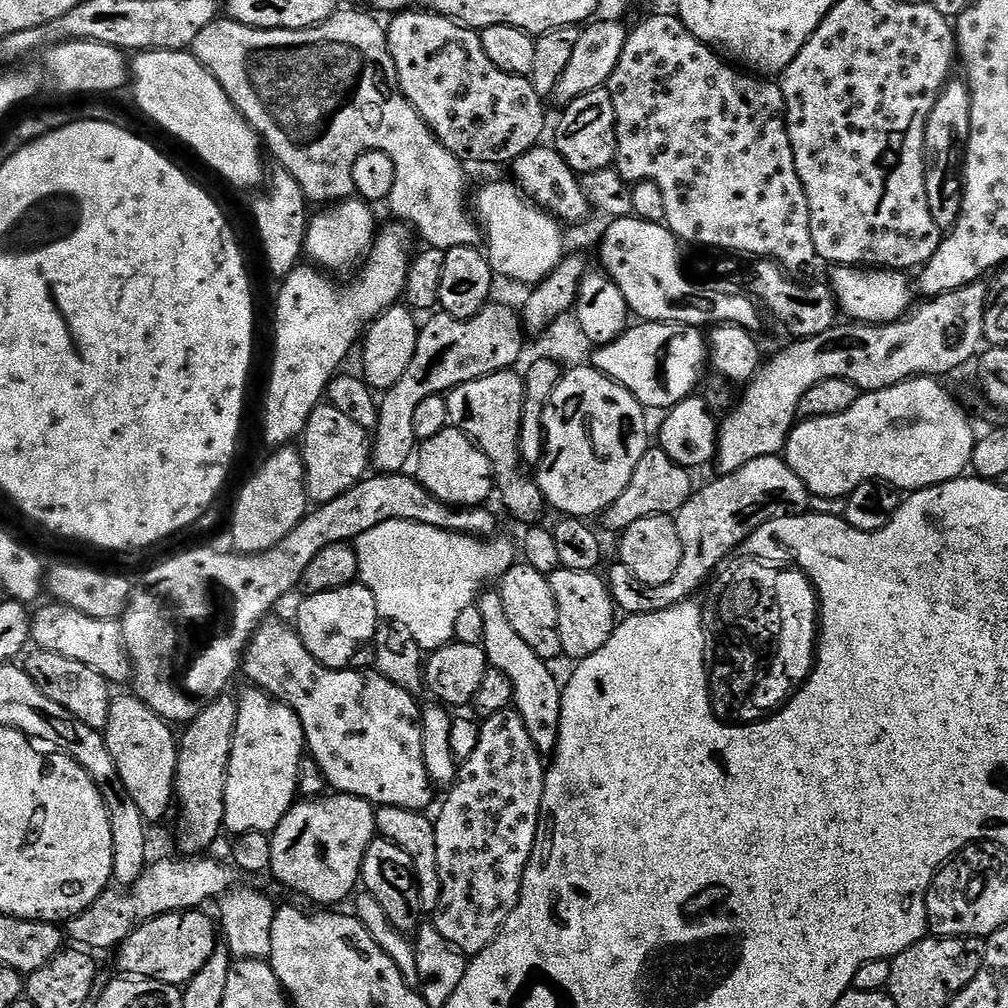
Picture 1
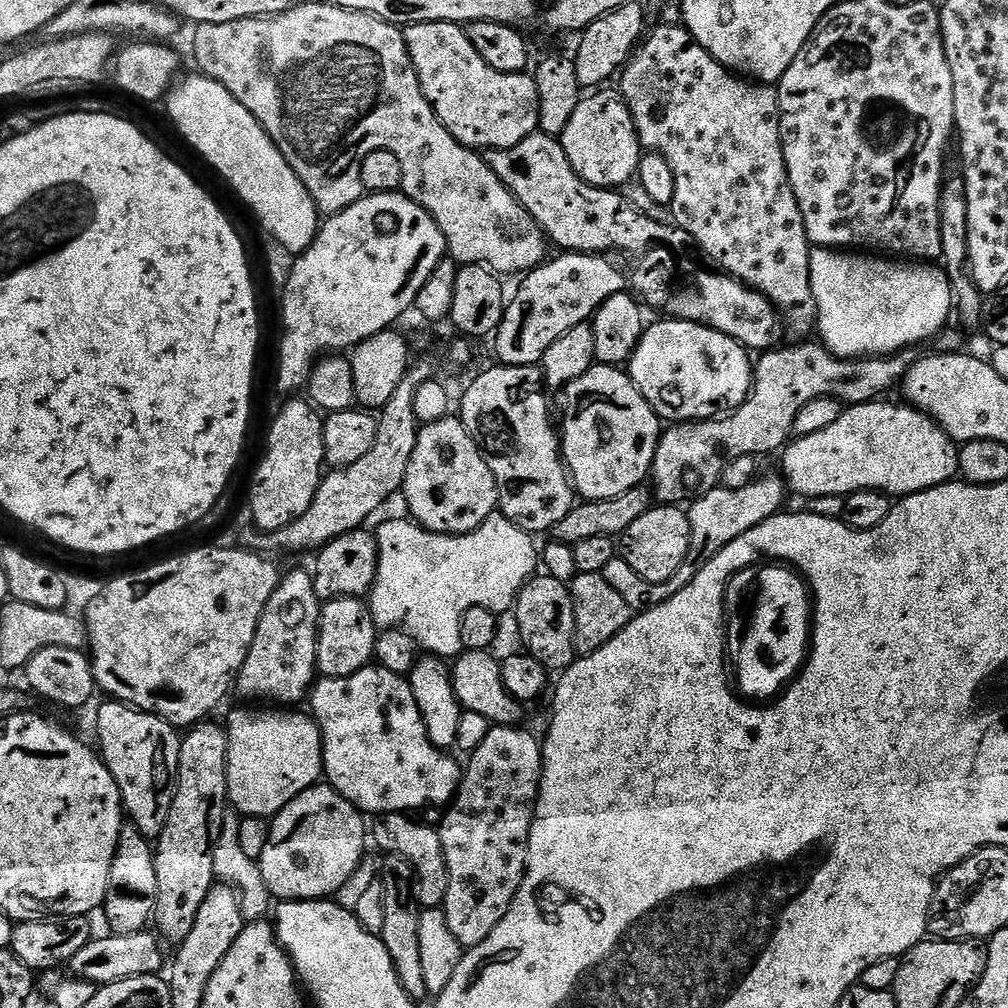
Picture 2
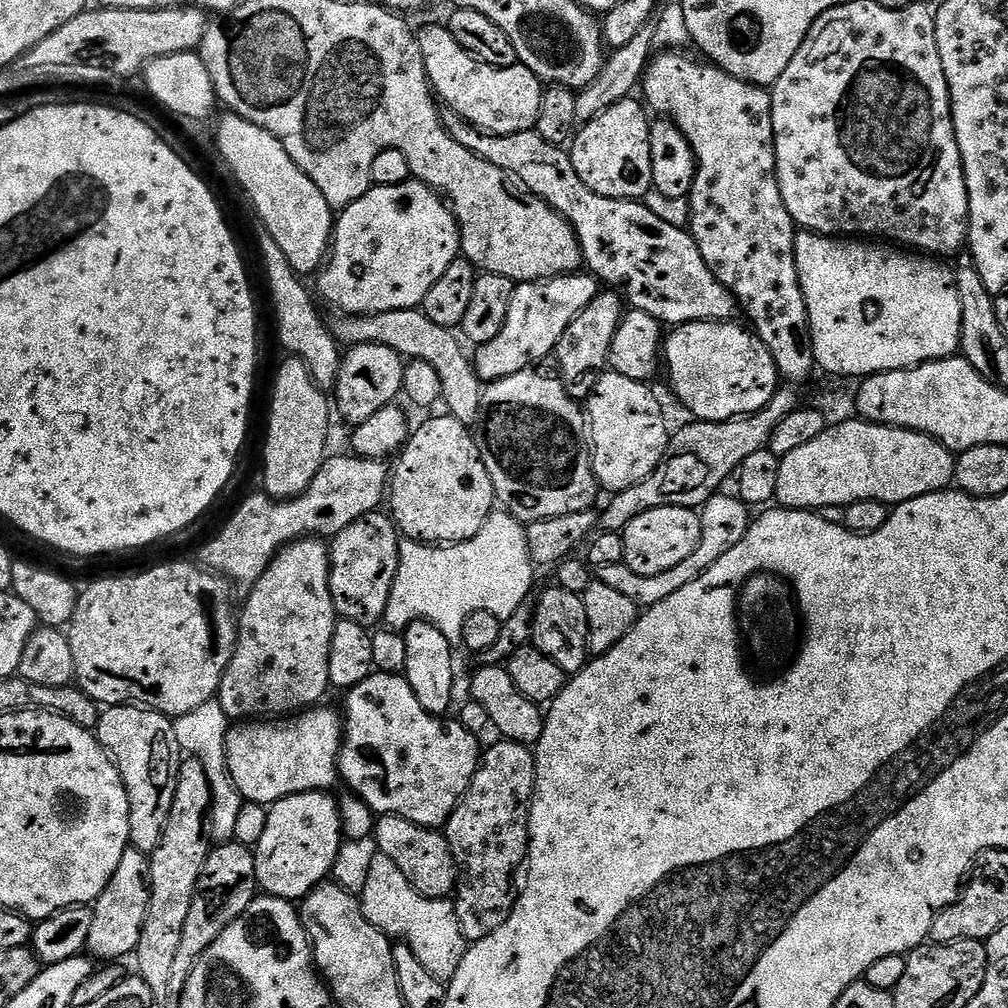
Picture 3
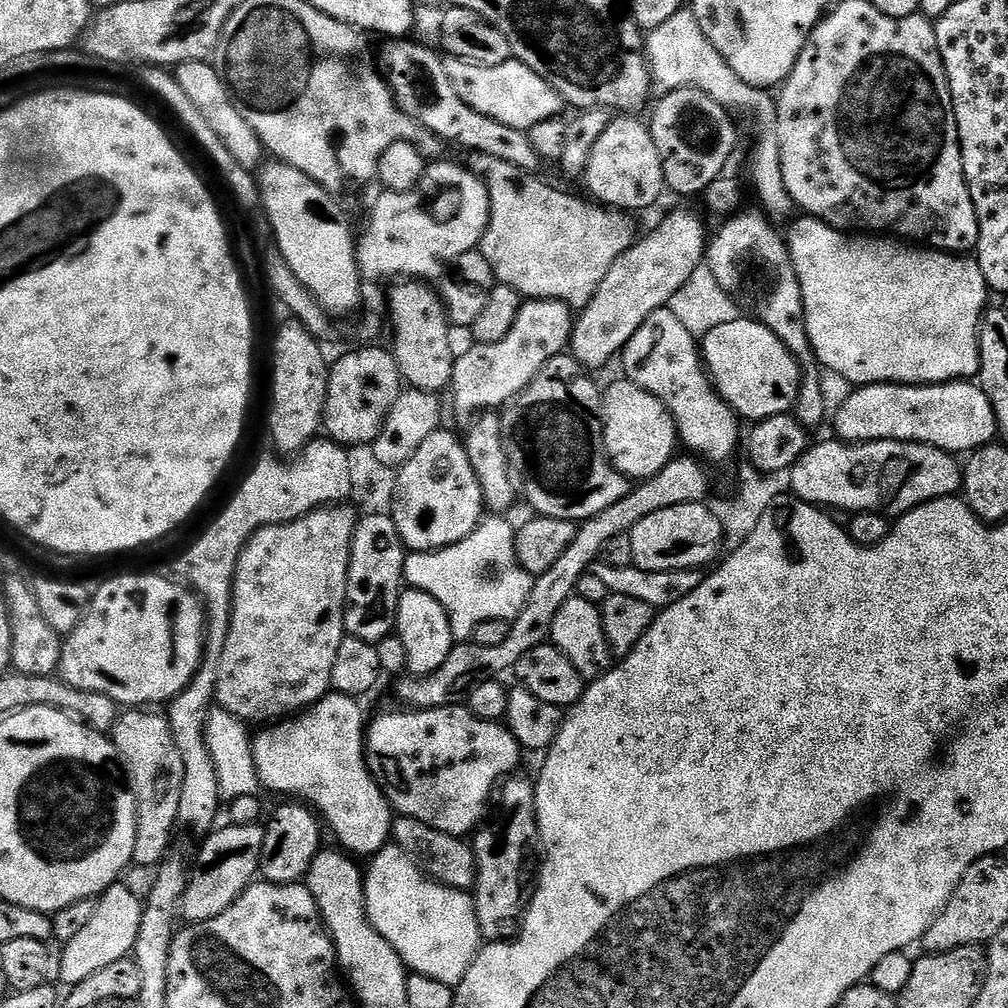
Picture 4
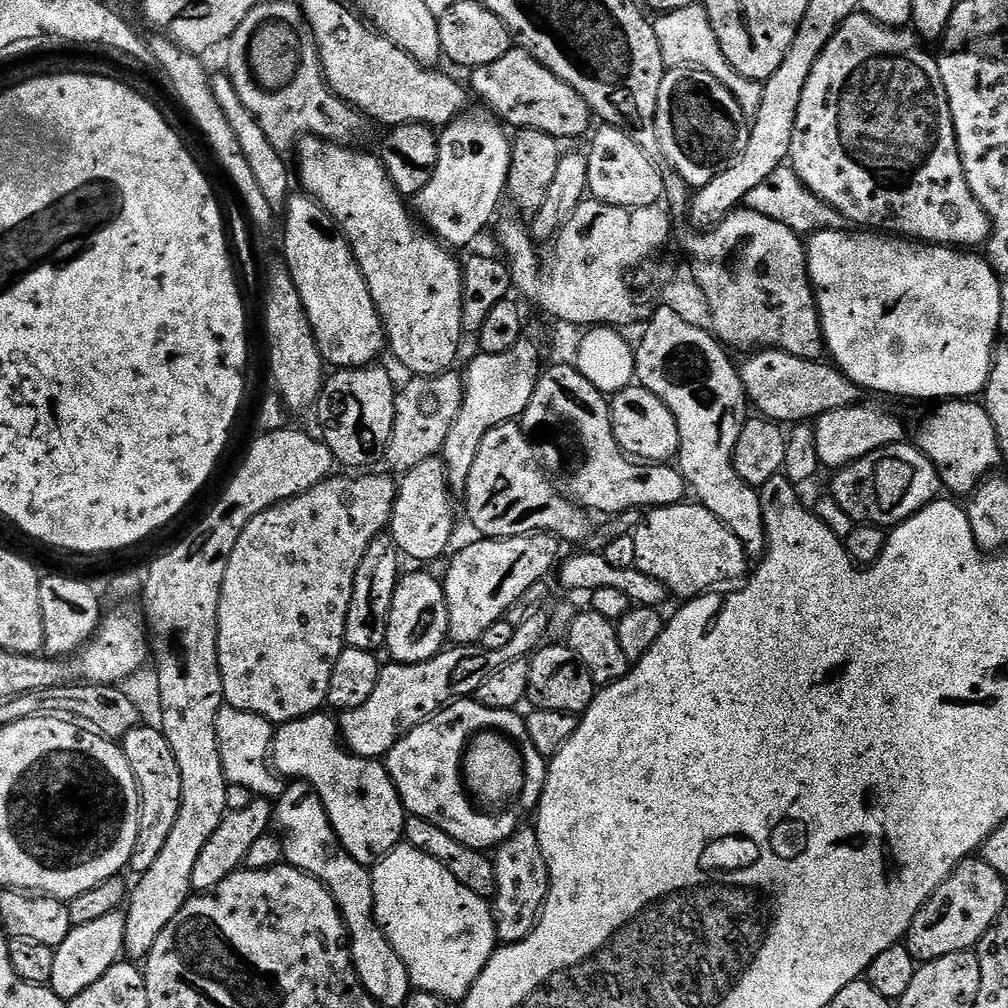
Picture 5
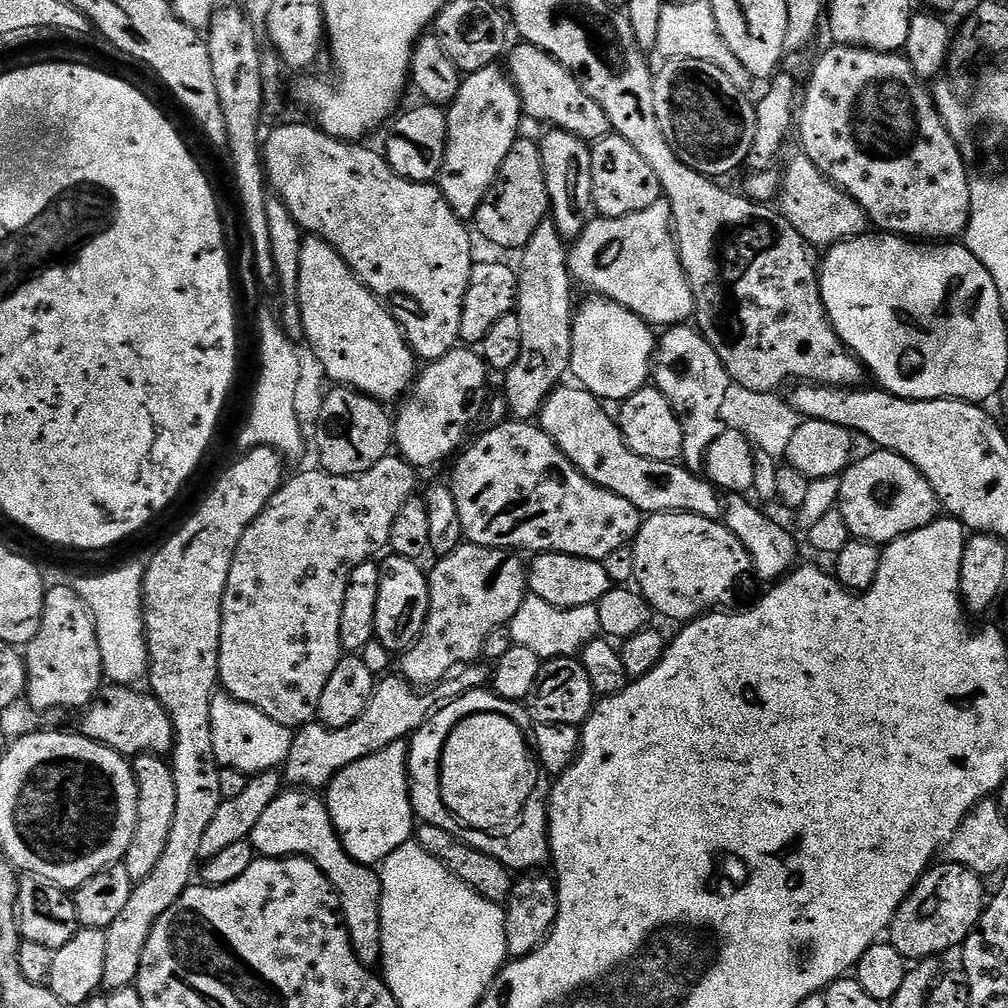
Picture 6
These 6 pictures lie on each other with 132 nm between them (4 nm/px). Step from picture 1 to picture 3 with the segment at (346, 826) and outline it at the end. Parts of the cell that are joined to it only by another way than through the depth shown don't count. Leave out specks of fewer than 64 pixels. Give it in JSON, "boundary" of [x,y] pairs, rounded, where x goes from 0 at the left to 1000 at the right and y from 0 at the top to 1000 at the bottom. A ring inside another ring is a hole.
{"boundary":[[[324,785],[297,786],[285,790],[266,802],[264,824],[252,839],[254,850],[254,875],[265,888],[275,889],[291,895],[301,894],[303,889],[326,872],[329,860],[337,849],[337,833],[339,834],[339,818],[337,816],[337,800],[334,791]]]}

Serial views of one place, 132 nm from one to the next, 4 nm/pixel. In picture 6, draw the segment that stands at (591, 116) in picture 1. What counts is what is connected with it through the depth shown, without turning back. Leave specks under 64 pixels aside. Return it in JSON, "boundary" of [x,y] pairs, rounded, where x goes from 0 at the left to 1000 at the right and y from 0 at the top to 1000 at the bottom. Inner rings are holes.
{"boundary":[[[610,133],[598,135],[586,144],[587,149],[587,205],[598,216],[617,216],[621,212],[633,212],[633,208],[641,208],[641,204],[649,204],[657,196],[655,182],[649,169],[621,137]]]}

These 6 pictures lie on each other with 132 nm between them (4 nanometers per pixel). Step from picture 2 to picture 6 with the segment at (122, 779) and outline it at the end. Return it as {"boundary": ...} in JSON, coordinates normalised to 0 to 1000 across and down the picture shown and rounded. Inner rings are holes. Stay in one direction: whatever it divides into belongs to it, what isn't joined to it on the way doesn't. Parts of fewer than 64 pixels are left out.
{"boundary":[[[144,748],[130,755],[131,767],[137,784],[137,812],[133,831],[125,843],[121,856],[133,875],[144,873],[157,859],[169,831],[169,819],[173,819],[173,799],[177,797],[177,787],[173,785],[171,759],[162,749]]]}

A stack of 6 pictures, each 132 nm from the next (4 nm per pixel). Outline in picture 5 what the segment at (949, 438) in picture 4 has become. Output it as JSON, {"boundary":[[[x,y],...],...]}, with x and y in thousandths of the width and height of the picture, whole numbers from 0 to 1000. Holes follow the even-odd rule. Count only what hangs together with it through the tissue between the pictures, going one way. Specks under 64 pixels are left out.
{"boundary":[[[854,399],[835,407],[823,407],[808,418],[808,438],[812,454],[818,465],[832,466],[848,456],[859,454],[867,446],[875,446],[898,436],[897,421],[885,409]]]}

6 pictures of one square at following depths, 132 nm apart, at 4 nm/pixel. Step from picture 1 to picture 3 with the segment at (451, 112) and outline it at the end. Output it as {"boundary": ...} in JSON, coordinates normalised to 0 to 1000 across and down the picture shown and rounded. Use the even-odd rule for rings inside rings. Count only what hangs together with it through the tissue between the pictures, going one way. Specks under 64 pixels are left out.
{"boundary":[[[439,23],[416,29],[415,39],[425,81],[443,110],[453,111],[462,121],[488,135],[505,135],[531,128],[541,84],[519,63],[513,62],[505,67],[495,67],[473,60],[450,42]]]}

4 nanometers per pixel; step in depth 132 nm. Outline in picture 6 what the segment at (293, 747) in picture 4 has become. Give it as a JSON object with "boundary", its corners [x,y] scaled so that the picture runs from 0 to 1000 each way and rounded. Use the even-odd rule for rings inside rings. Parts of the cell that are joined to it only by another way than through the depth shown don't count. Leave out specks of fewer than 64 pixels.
{"boundary":[[[396,734],[375,748],[340,762],[325,777],[323,797],[343,847],[356,857],[380,857],[395,839],[406,836],[411,829],[411,807],[405,785],[405,738]]]}

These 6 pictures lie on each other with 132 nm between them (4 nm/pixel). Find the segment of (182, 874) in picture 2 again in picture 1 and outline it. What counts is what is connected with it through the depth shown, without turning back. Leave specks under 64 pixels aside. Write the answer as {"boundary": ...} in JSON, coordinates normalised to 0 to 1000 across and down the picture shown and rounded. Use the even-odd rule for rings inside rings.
{"boundary":[[[229,689],[217,690],[204,698],[194,711],[187,715],[182,723],[175,744],[175,788],[174,797],[179,798],[179,814],[175,817],[175,837],[183,849],[193,849],[207,844],[206,840],[217,831],[222,821],[222,805],[224,804],[224,772],[228,744],[232,736],[232,720],[234,719],[234,694]]]}

